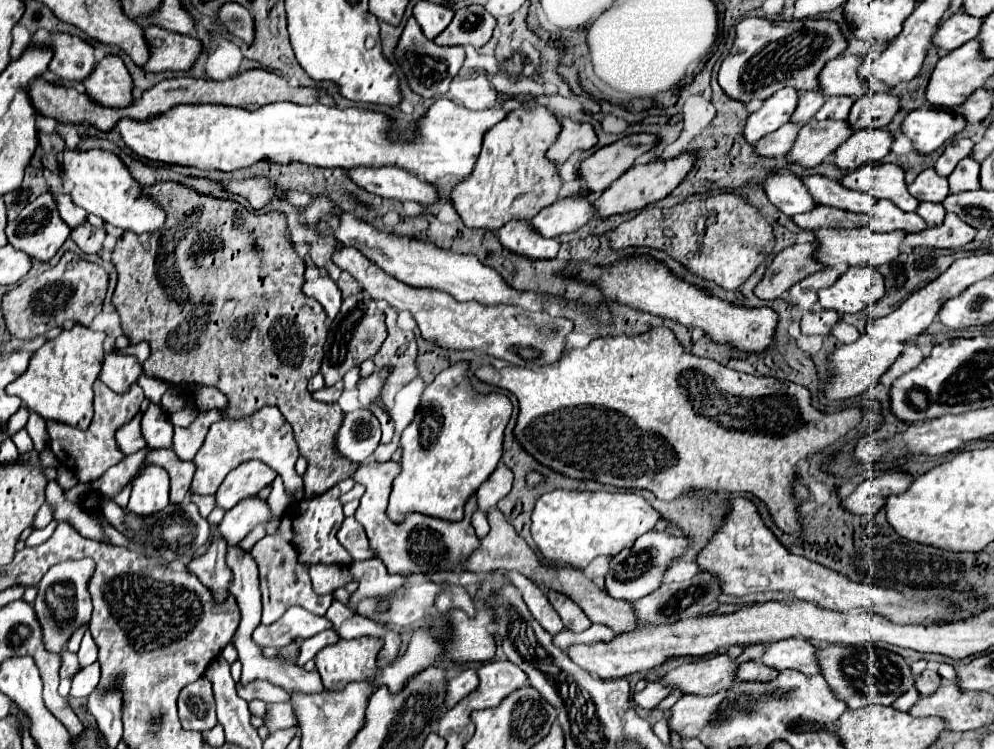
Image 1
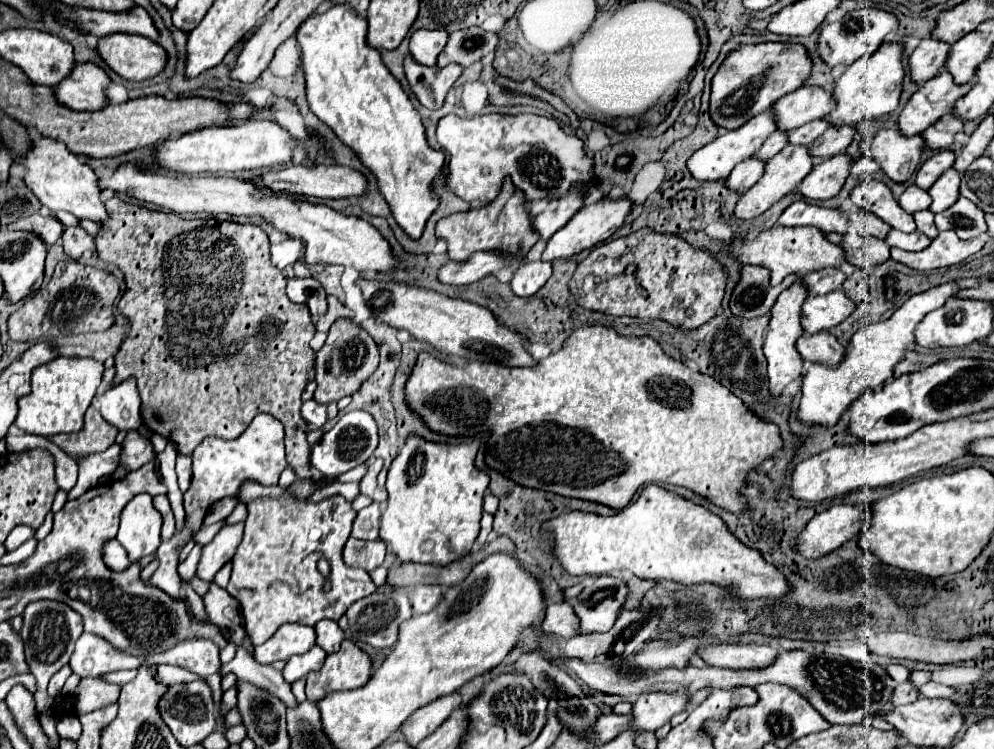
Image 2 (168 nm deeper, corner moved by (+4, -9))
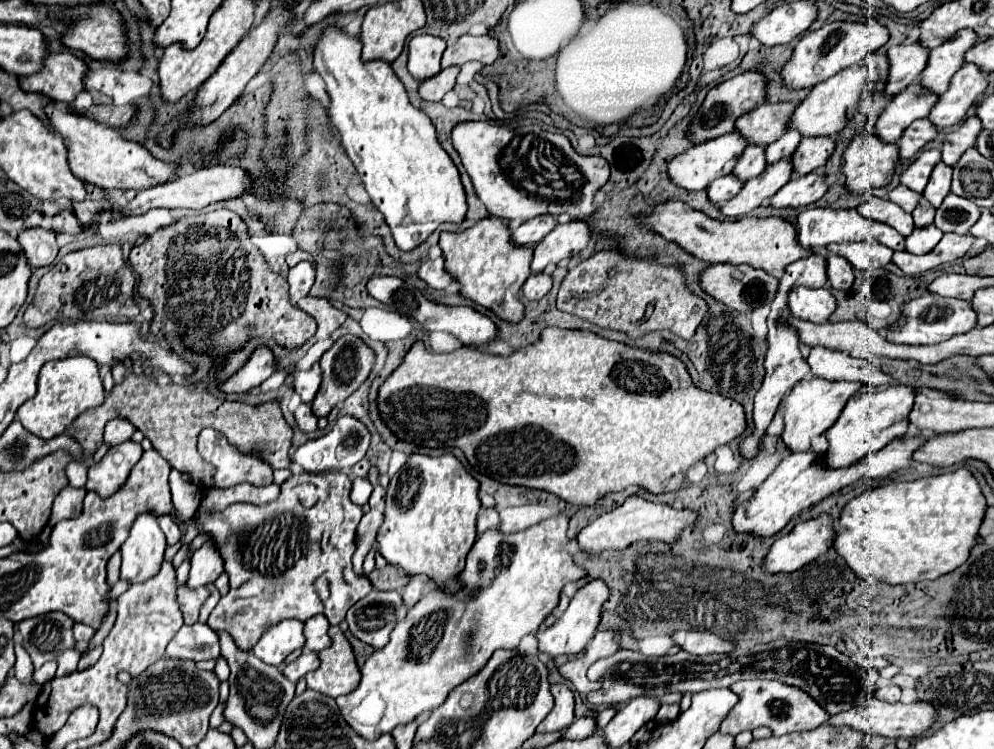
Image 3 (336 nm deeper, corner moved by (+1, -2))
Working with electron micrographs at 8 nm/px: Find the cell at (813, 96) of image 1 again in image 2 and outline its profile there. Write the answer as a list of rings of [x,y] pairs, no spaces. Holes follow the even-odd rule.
[[[772,132],[766,140],[764,140],[764,144],[762,144],[762,148],[752,156],[752,158],[760,158],[762,162],[768,162],[774,154],[778,154],[784,146],[786,146],[786,132]]]

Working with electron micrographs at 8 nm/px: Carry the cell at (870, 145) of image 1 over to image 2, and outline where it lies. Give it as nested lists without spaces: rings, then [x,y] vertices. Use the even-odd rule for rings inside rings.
[[[846,154],[822,160],[812,168],[812,172],[800,182],[796,190],[800,196],[808,200],[828,200],[836,196],[844,186],[850,166],[852,166],[852,160]]]

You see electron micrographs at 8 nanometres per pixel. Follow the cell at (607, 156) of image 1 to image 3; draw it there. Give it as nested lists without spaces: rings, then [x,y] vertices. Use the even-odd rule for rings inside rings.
[[[539,215],[533,217],[529,221],[525,221],[519,229],[513,231],[513,241],[517,245],[535,245],[539,243],[553,227],[557,225],[557,217],[555,215]]]

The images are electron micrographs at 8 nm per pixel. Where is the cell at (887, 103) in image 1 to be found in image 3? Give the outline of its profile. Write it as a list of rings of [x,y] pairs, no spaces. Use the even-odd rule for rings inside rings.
[[[803,137],[797,151],[793,153],[795,173],[805,175],[817,167],[823,167],[825,161],[835,151],[835,141],[831,137]]]

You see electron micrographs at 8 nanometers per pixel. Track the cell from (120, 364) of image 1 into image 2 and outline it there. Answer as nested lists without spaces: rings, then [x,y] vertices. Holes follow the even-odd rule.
[[[132,378],[108,388],[102,396],[98,396],[98,402],[100,414],[110,422],[110,426],[116,426],[120,432],[136,430],[142,424],[140,396]]]

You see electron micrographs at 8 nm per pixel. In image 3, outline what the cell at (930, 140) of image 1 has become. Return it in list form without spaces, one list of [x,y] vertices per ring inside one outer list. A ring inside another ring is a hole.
[[[859,133],[843,155],[845,185],[851,193],[885,187],[899,163],[899,143],[885,143],[869,133]]]

